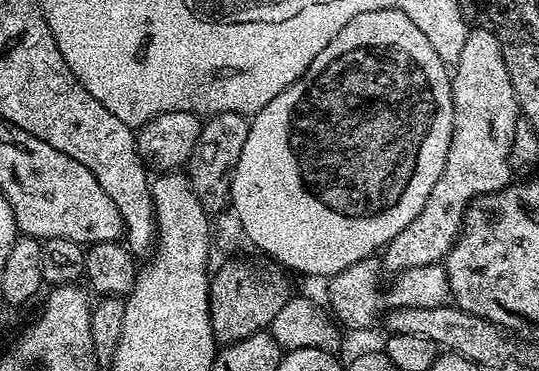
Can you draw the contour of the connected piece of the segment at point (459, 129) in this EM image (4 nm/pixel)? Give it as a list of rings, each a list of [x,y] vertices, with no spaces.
[[[471,28],[460,50],[460,59],[452,66],[452,139],[448,159],[436,187],[420,207],[420,213],[392,239],[380,261],[390,275],[412,267],[445,262],[448,251],[462,231],[462,221],[470,202],[485,193],[498,193],[510,184],[510,148],[520,122],[520,110],[508,67],[500,51],[498,35],[493,28]]]

